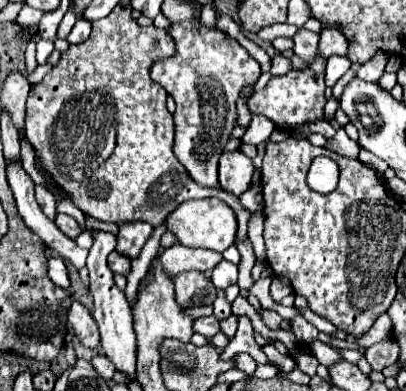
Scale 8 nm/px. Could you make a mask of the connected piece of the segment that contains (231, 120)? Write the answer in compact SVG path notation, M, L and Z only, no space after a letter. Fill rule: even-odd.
M202 22L172 24L170 36L176 42L176 54L174 58L156 62L150 76L176 100L174 154L194 182L218 190L218 160L238 122L236 100L240 98L242 88L258 82L262 70L238 40L218 28L208 28Z

